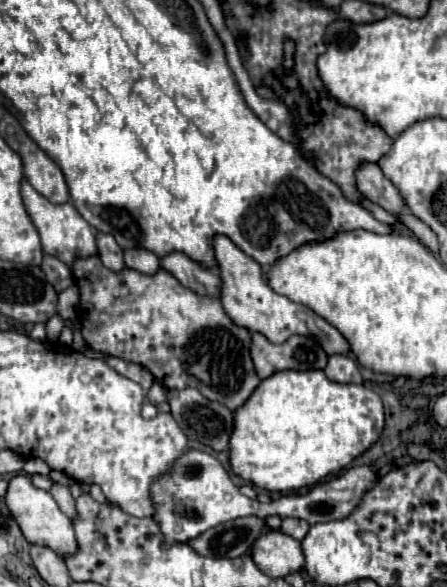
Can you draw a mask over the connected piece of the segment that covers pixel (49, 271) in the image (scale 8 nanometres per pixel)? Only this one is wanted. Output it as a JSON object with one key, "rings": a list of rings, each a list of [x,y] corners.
{"rings":[[[44,255],[44,261],[42,261],[42,271],[46,273],[46,279],[48,283],[60,293],[64,291],[66,287],[70,287],[74,283],[74,275],[72,271],[54,255]]]}

